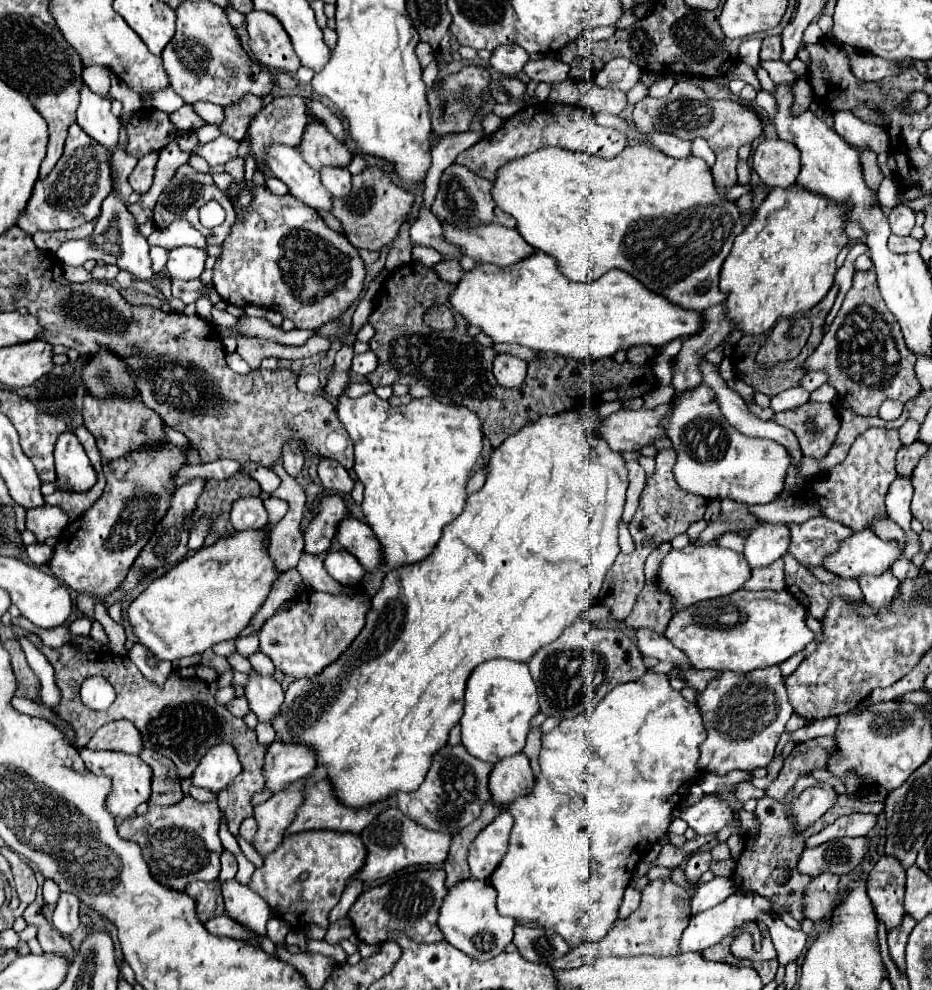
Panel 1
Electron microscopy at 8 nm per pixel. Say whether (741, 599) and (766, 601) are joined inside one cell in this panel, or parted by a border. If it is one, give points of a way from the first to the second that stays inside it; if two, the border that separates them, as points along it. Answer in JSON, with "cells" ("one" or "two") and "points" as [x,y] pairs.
{"cells":"one","points":[[750,609]]}

